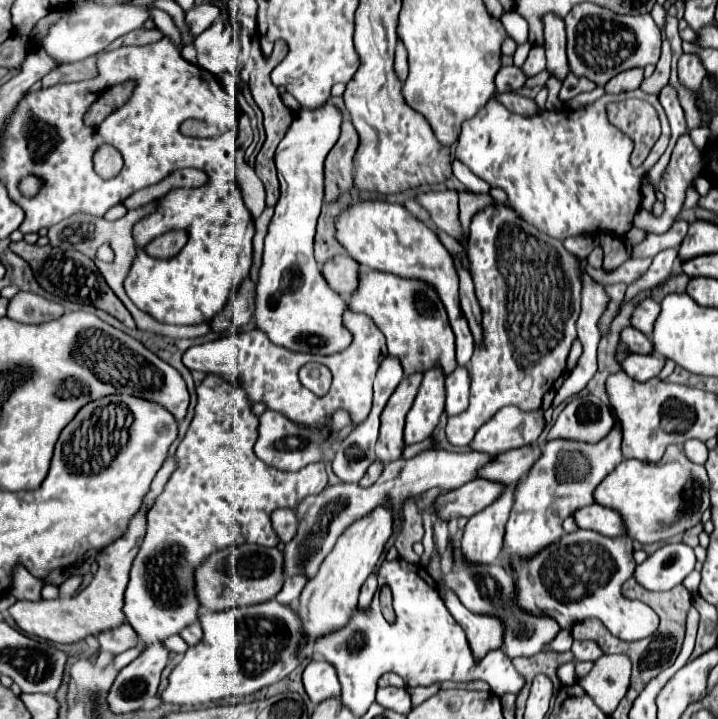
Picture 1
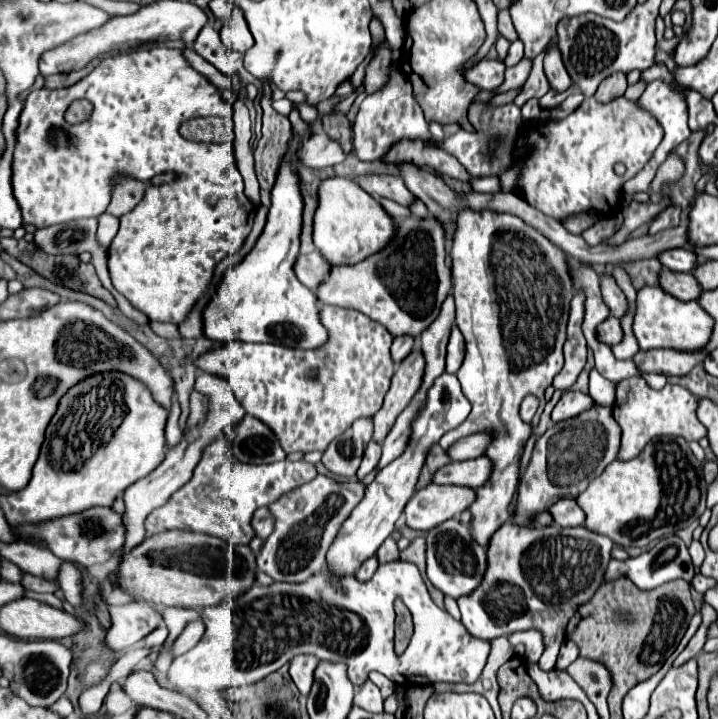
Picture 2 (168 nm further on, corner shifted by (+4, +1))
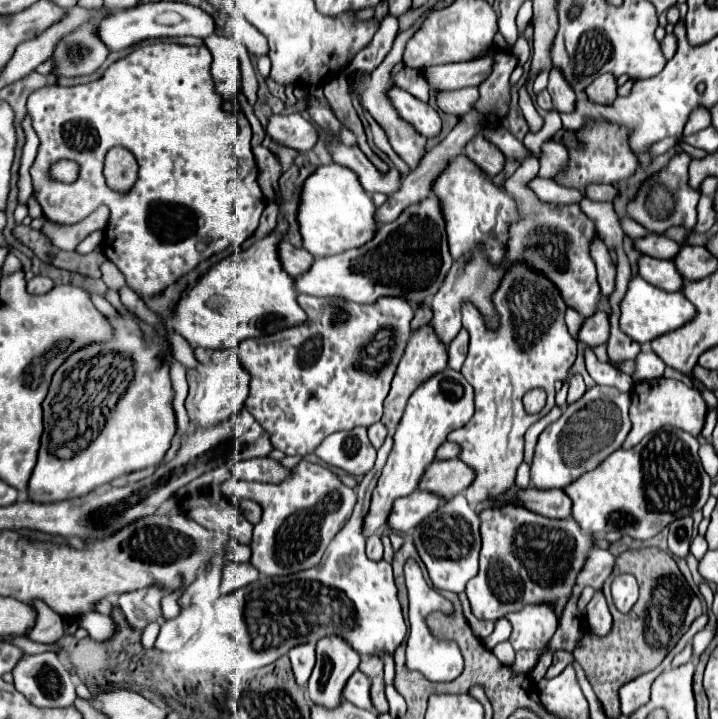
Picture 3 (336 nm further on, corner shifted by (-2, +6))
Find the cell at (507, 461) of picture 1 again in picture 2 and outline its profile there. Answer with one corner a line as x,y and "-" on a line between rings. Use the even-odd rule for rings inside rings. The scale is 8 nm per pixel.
482,455
476,459
468,459
468,461
460,461
460,463
448,463
448,465
440,467
432,475
432,483
478,489
480,485
484,485
488,481
490,471
492,471
492,461

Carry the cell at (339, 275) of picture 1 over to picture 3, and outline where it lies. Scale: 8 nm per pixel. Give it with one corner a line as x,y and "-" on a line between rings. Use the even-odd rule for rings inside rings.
282,240
282,244
280,244
280,262
284,264
284,270
292,278
298,278
312,268
314,256
304,248
294,248
288,240

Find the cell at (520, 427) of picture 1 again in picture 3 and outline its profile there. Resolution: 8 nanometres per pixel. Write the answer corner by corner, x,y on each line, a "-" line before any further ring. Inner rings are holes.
444,442
436,452
436,460
448,460
448,458
458,458
458,456
460,456
460,444
456,442

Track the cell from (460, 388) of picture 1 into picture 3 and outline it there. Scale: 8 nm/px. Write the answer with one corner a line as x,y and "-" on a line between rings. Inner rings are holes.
452,368
442,370
440,374
426,380
408,400
408,406
404,410
404,416
398,424
398,430
394,434
394,448
388,456
388,462
378,478
378,484
372,492
370,510
364,516
362,534
374,536
380,528
386,526
388,516
392,512
392,504
396,498
408,496
418,488
420,476
428,468
428,464
434,462
438,446
446,440
446,436
468,424
468,420
474,416
474,390
464,380
464,376

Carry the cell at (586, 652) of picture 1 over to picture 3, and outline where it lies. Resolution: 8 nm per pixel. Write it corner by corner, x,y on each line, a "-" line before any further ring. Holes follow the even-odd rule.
556,650
556,652
554,652
554,662
552,662
552,666
548,668
546,678
558,676
558,674
560,674
568,664
572,664
572,662
574,662
572,652
568,652
568,650

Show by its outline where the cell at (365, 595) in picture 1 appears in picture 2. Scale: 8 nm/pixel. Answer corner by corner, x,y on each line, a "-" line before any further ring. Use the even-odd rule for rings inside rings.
376,555
374,557
370,557
370,559
366,559
362,565
360,565
360,569
358,569
358,573
356,573
356,577
360,579
360,581
368,581
372,575
374,575
374,571
376,571
376,567
378,567
378,559
376,559

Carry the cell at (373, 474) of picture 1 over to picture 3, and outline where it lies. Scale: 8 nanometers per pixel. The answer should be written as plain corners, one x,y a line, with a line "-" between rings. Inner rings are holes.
376,422
376,424
372,424
372,426
368,428
368,438
370,438
370,442
372,442
372,446
374,446
376,450
384,444
386,434
388,434
388,430
386,430
384,424
380,424
380,422

